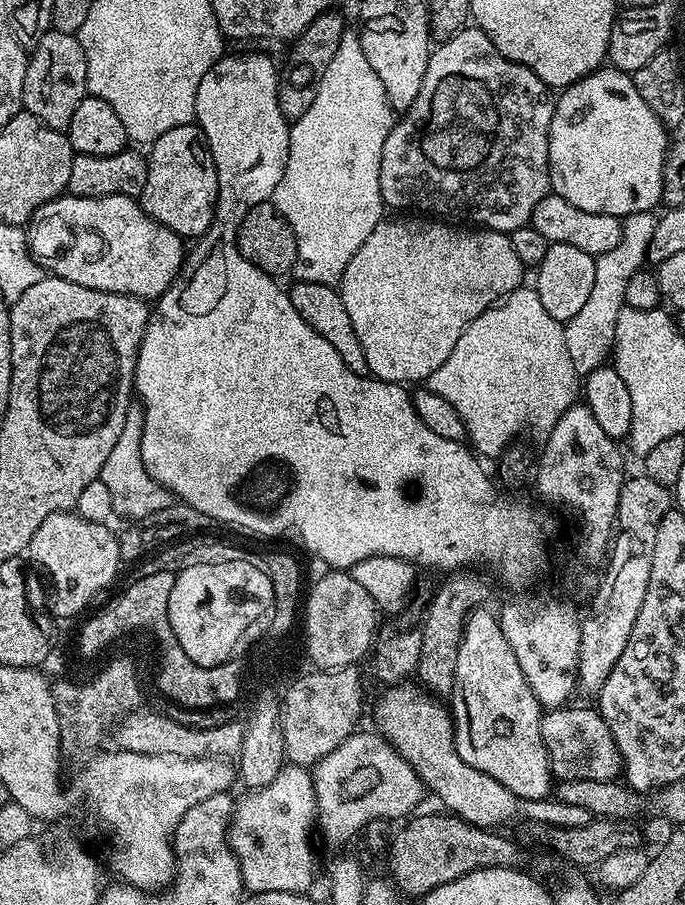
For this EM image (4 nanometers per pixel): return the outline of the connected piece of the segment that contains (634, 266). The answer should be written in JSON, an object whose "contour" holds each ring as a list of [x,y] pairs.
{"contour":[[[639,212],[623,217],[622,238],[618,246],[596,257],[594,290],[590,290],[590,298],[584,303],[582,310],[578,310],[578,314],[574,314],[574,318],[564,324],[566,351],[570,353],[570,362],[577,374],[587,374],[595,368],[605,367],[606,361],[613,355],[615,323],[618,312],[625,306],[626,282],[645,263],[656,221],[657,217],[652,212]]]}

